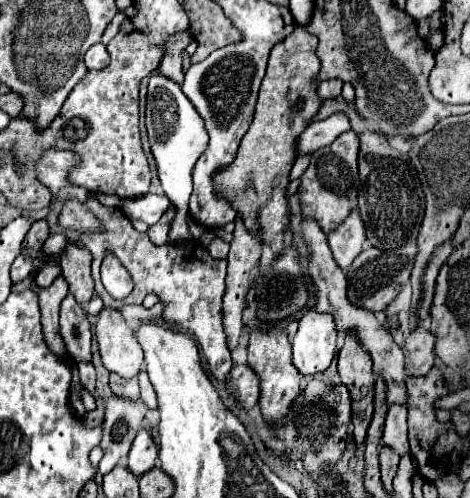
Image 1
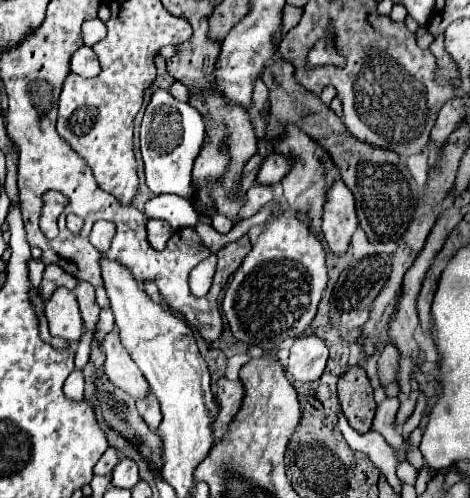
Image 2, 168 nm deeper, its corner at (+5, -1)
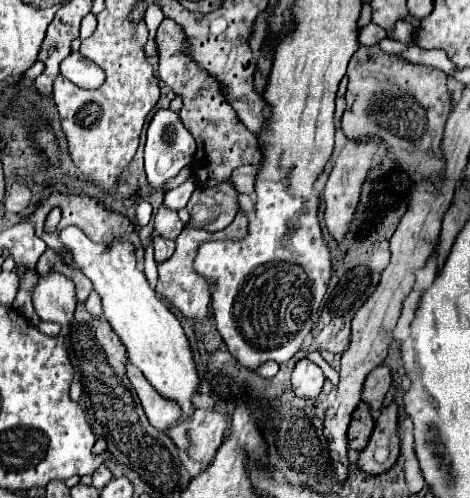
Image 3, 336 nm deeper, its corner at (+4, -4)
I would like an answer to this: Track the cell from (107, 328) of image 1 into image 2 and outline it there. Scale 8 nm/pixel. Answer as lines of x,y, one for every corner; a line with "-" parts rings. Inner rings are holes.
116,332
106,334
104,338
104,352
106,352
106,374
108,378
122,390
126,390
132,398
144,398
150,388
144,384
144,374
136,368
130,354
122,348
120,338

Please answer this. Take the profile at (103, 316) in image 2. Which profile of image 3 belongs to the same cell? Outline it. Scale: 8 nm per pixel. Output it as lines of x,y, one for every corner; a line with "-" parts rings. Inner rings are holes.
94,291
89,295
85,306
89,313
94,316
101,316
103,314
101,299

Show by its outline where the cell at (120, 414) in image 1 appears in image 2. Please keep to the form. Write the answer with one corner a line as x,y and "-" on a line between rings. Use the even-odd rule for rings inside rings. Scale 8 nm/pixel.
108,448
108,450
100,456
100,460
96,462
96,466
94,466
94,474
100,474
100,476
110,474
110,472
114,470
116,464
118,464
118,454
116,454
114,448

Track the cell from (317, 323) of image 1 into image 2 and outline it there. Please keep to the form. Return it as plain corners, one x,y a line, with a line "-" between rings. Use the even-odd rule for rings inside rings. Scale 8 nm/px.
302,336
290,348
288,374
300,382
314,382
322,376
328,360
326,344
316,336

